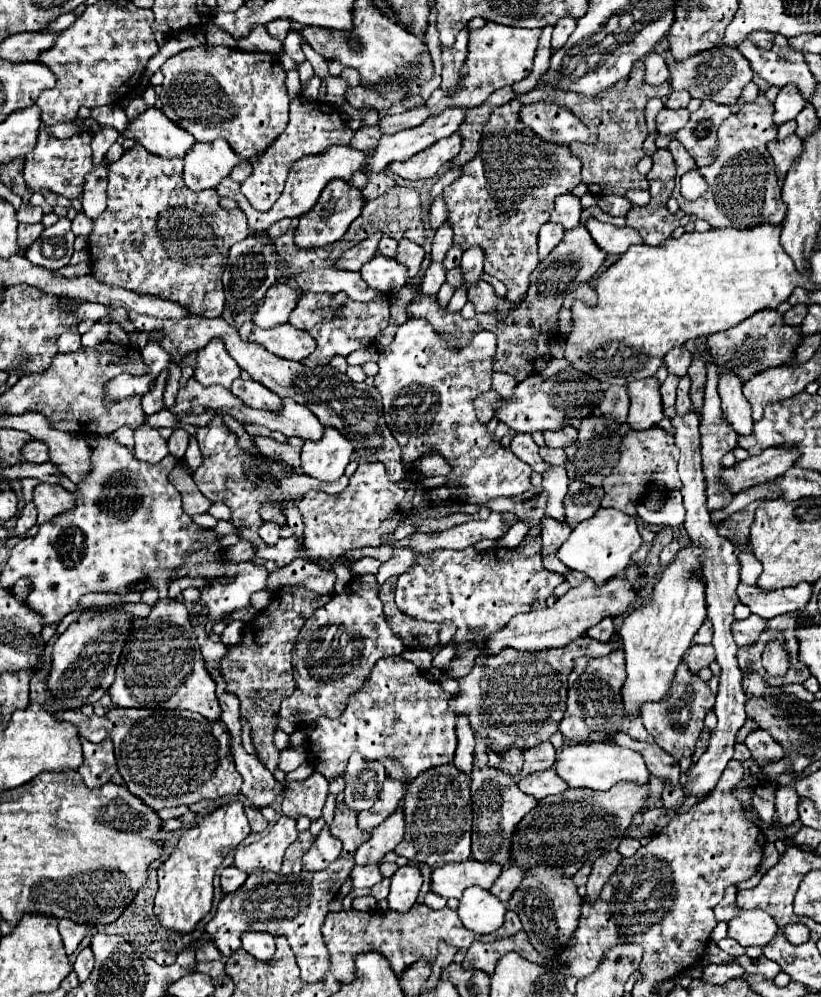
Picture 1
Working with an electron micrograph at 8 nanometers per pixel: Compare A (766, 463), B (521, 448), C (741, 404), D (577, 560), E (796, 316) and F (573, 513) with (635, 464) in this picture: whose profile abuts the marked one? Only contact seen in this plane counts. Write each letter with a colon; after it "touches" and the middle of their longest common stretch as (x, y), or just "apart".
A: apart
B: apart
C: apart
D: touches (620, 510)
E: apart
F: touches (603, 496)

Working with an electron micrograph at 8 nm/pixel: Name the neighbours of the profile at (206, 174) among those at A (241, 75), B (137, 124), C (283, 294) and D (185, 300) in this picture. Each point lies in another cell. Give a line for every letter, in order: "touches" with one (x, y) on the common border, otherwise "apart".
A: touches (226, 142)
B: touches (188, 150)
C: apart
D: touches (186, 184)

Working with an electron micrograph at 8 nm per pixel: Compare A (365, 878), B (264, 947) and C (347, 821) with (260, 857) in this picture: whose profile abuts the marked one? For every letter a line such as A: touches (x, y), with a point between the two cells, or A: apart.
A: apart
B: apart
C: touches (282, 859)

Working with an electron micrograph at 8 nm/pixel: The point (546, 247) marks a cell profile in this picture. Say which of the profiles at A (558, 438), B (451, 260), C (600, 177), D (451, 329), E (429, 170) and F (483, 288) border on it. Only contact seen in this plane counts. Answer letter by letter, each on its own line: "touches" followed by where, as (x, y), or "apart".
A: apart
B: apart
C: apart
D: touches (554, 247)
E: apart
F: apart

